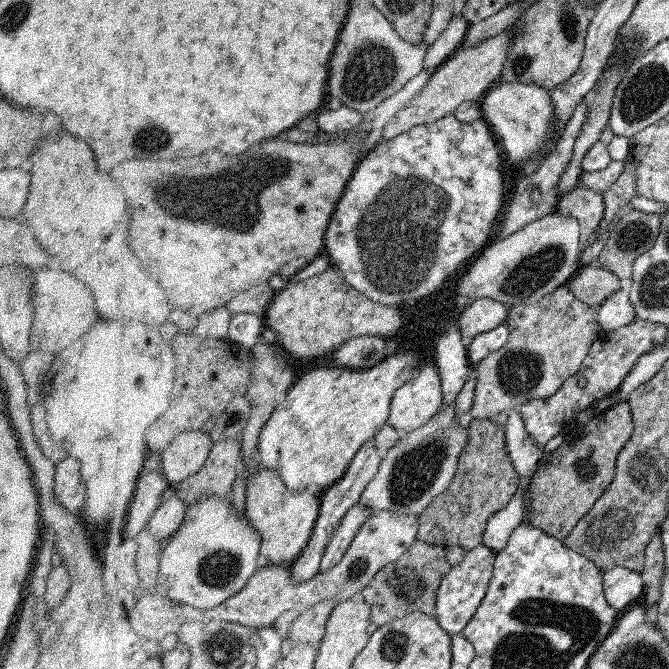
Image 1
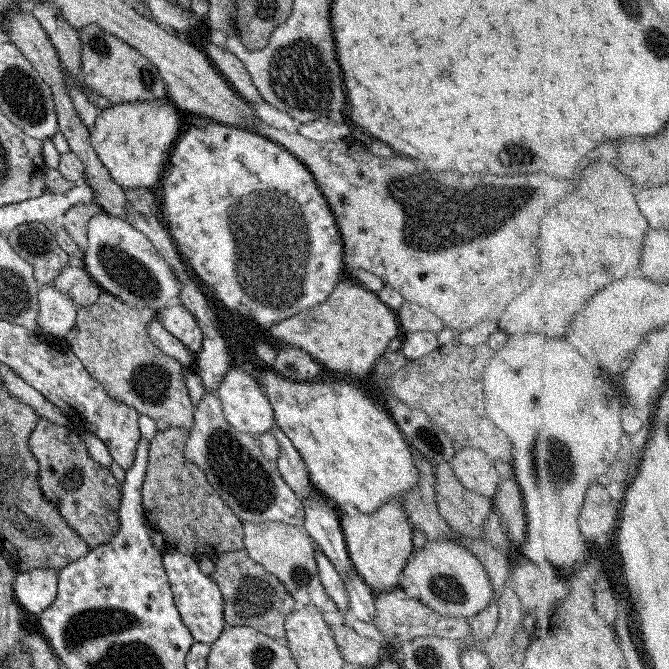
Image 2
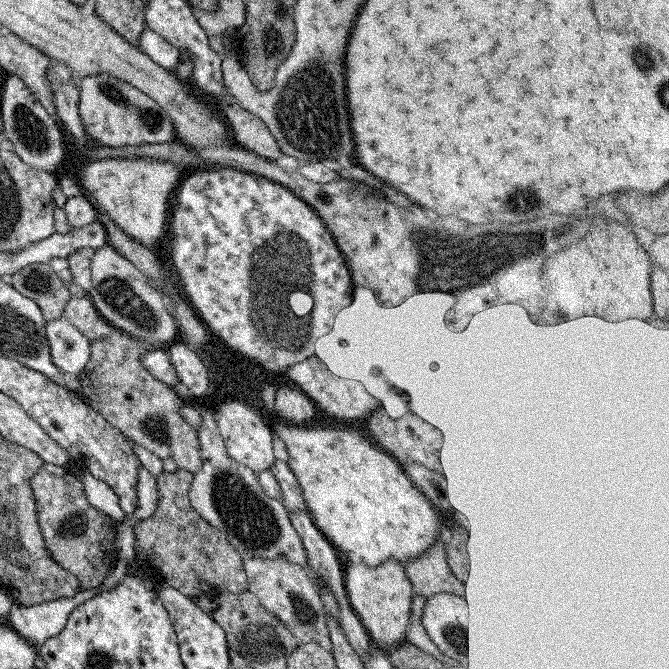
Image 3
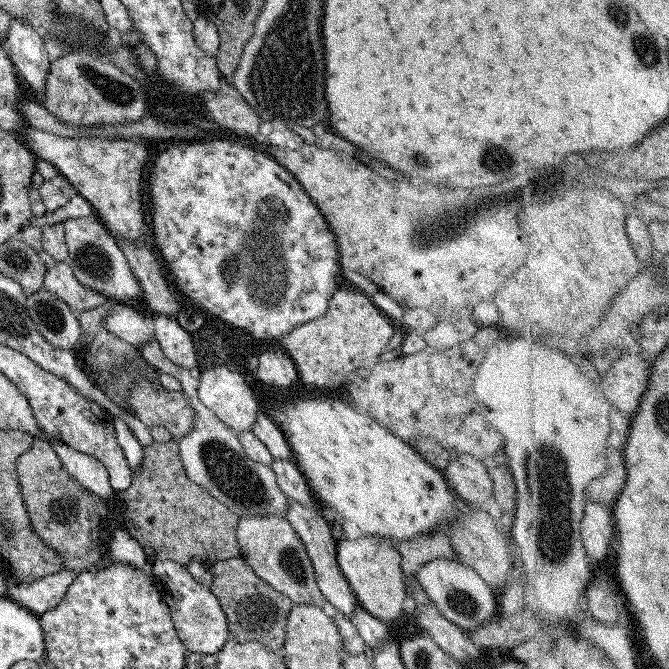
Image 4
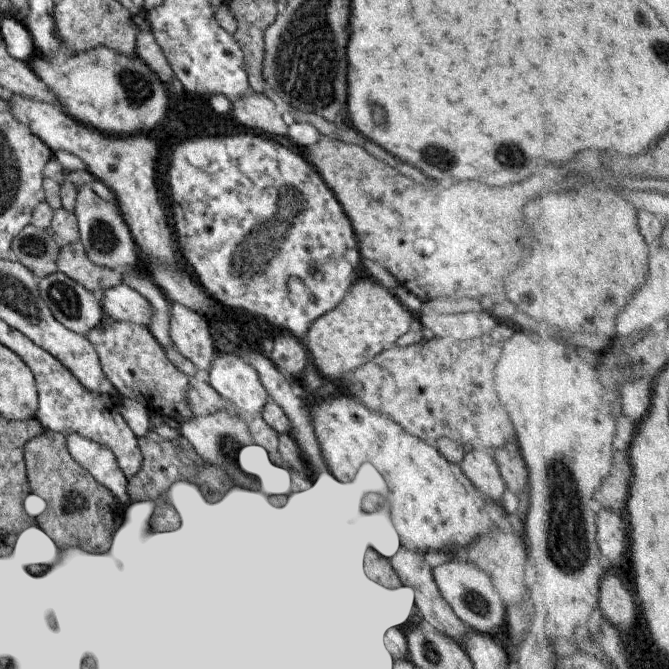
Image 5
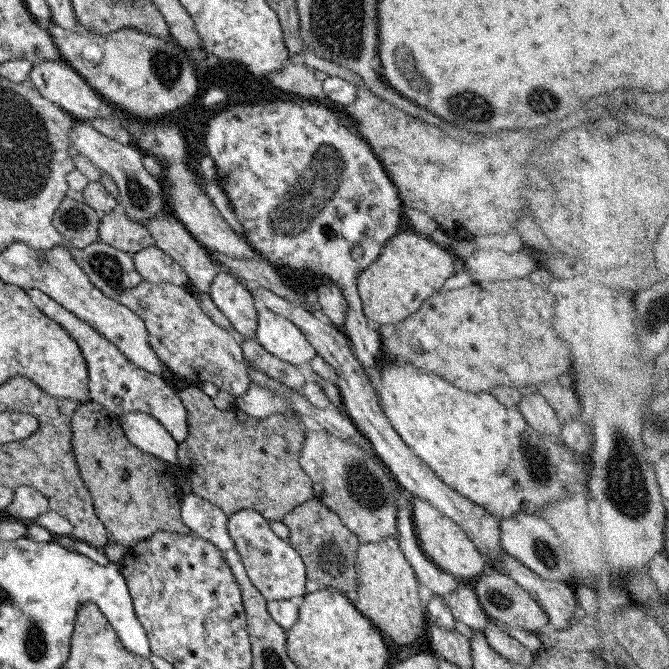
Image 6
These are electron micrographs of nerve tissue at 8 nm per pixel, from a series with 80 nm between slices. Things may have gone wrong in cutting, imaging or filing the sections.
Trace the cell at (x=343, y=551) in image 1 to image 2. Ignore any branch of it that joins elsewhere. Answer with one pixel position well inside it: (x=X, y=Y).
(x=326, y=573)

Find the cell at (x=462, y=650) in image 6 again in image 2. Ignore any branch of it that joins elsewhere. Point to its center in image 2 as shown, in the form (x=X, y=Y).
(x=359, y=651)

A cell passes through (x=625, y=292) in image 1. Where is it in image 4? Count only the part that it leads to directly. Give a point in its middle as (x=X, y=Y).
(x=54, y=321)

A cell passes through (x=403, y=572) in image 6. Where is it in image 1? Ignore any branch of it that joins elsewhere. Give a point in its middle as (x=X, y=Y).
(x=348, y=631)

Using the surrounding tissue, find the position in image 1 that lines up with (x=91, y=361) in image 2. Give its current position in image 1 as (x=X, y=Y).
(x=570, y=354)

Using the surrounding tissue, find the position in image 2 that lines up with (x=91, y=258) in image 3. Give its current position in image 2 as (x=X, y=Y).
(x=86, y=218)

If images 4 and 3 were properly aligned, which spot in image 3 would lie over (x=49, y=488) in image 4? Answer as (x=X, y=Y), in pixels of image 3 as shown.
(x=61, y=512)

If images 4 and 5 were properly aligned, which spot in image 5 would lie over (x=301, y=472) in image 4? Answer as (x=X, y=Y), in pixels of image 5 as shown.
(x=311, y=463)

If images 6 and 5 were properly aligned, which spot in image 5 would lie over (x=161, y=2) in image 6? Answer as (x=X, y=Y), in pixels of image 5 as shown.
(x=135, y=35)

